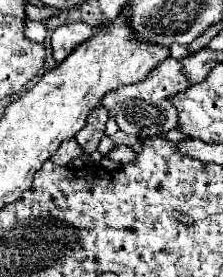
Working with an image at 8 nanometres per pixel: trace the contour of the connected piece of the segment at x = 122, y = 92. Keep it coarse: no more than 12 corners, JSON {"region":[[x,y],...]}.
{"region":[[175,58],[101,106],[127,134],[177,128],[169,96],[189,86]]}

